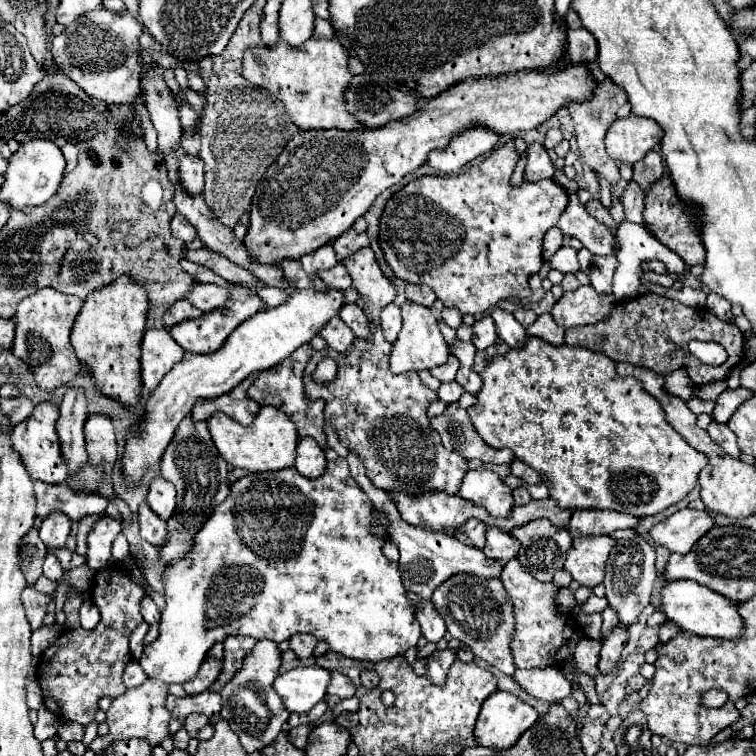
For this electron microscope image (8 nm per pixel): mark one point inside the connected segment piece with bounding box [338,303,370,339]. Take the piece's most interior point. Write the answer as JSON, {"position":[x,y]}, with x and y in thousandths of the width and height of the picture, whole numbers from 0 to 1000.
{"position":[466,417]}

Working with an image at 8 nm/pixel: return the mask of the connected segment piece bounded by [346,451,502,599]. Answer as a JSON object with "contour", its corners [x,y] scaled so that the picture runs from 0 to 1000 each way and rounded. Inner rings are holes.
{"contour":[[[460,597],[458,610],[463,615],[466,631],[481,647],[481,652],[489,657],[489,663],[495,665],[495,671],[500,671],[503,676],[508,676],[516,684],[516,692],[519,692],[519,697],[516,697],[516,713],[519,713],[519,718],[529,729],[526,750],[529,750],[532,766],[534,766],[534,776],[540,782],[548,782],[550,787],[556,787],[561,792],[569,792],[571,782],[582,771],[587,771],[590,766],[595,766],[603,758],[624,758],[624,761],[632,761],[632,763],[640,763],[640,766],[656,766],[656,763],[661,763],[664,747],[659,742],[653,742],[653,739],[646,739],[638,726],[619,724],[619,721],[608,718],[603,710],[595,710],[590,705],[561,702],[561,700],[553,700],[553,697],[545,697],[545,694],[534,692],[534,687],[529,687],[529,679],[526,679],[524,668],[516,663],[516,655],[511,649],[503,649],[503,647],[497,647],[492,642],[492,636],[487,634],[487,628],[481,623],[481,615],[476,612],[476,604],[468,597]]]}

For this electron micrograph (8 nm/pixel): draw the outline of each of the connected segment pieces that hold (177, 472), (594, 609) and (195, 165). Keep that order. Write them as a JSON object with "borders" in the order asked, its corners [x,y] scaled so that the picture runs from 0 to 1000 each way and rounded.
{"borders":[[[[246,552],[233,567],[233,575],[228,578],[228,586],[222,589],[212,610],[212,623],[214,631],[225,636],[235,649],[233,681],[222,687],[222,718],[217,718],[217,724],[206,724],[212,742],[222,747],[233,739],[241,739],[254,726],[254,713],[259,710],[259,702],[265,702],[275,681],[280,681],[283,671],[304,655],[304,636],[302,615],[283,591],[272,560],[254,560],[251,552]]],[[[780,787],[778,795],[770,800],[770,808],[772,811],[796,811],[799,806],[804,803],[804,795],[799,790],[788,790],[788,787]]],[[[243,202],[238,208],[238,239],[251,258],[262,258],[270,250],[270,216],[262,205]]]]}

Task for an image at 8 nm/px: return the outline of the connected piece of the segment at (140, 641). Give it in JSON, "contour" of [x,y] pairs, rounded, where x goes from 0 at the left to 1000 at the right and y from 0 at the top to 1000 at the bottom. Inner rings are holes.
{"contour":[[[185,824],[177,835],[175,835],[175,843],[172,843],[172,861],[175,861],[175,869],[183,872],[190,861],[190,840],[196,835],[196,824]]]}

